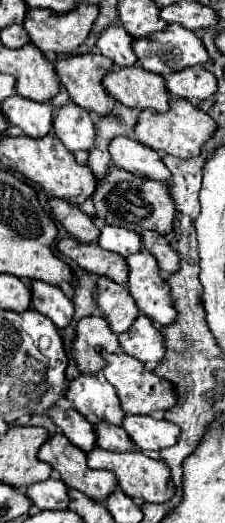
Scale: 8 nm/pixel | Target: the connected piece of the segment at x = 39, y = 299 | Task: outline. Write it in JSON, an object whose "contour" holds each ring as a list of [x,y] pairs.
{"contour":[[[31,281],[31,305],[41,315],[49,317],[57,329],[65,329],[73,319],[73,303],[59,287],[43,281]]]}

